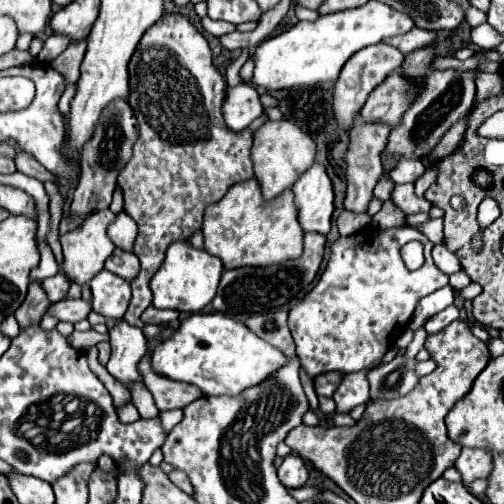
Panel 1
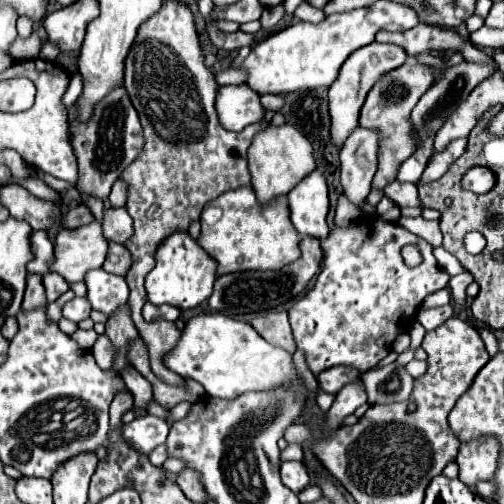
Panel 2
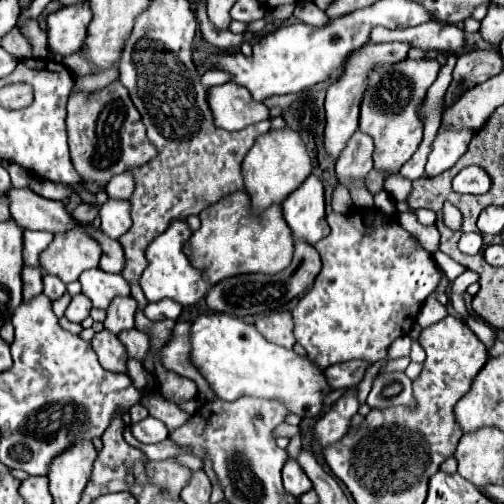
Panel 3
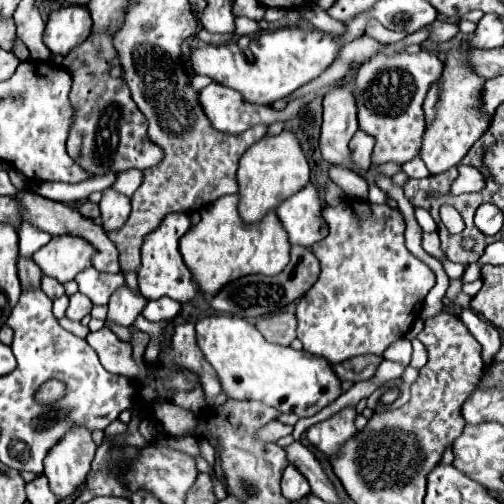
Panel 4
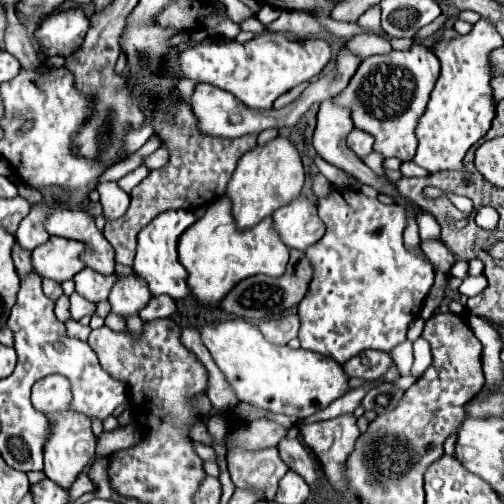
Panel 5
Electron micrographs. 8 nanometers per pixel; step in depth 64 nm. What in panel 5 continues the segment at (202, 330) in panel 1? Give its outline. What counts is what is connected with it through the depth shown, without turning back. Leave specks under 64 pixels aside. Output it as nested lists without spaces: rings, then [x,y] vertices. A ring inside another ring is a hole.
[[[244,318],[204,324],[200,336],[240,402],[252,402],[274,414],[288,414],[304,420],[350,390],[348,376],[344,376],[336,360],[302,348],[292,350],[290,346],[276,346]]]

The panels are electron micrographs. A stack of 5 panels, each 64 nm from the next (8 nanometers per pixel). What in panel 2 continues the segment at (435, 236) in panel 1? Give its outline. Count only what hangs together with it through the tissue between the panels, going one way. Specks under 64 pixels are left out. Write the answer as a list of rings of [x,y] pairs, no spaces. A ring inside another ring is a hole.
[[[400,218],[400,226],[408,228],[416,236],[422,236],[428,240],[434,248],[442,244],[442,232],[440,232],[440,222],[438,220],[424,220],[424,218]]]

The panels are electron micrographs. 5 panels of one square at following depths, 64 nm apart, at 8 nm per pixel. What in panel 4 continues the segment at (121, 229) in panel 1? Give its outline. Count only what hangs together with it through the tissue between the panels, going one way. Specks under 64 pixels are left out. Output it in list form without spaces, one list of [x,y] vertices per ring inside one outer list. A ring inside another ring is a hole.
[[[106,188],[102,194],[104,194],[100,200],[102,228],[106,232],[116,232],[126,224],[130,216],[130,198],[114,192],[112,188]]]

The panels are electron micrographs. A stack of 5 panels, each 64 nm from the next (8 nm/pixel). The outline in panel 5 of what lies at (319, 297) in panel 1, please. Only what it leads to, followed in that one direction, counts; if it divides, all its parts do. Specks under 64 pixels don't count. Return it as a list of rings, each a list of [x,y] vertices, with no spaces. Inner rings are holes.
[[[334,186],[328,198],[318,198],[318,216],[326,224],[326,234],[306,250],[306,256],[314,266],[314,278],[304,300],[298,304],[298,338],[302,348],[324,354],[340,364],[364,350],[392,350],[396,344],[406,340],[410,322],[416,320],[430,288],[434,286],[432,264],[404,248],[404,208],[400,204],[386,206],[378,200],[366,198],[362,192]]]

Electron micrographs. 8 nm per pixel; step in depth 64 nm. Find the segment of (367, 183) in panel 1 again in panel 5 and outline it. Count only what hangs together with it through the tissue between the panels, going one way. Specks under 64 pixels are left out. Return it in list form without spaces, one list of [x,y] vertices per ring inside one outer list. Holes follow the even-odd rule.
[[[354,128],[354,132],[348,136],[348,146],[352,148],[352,152],[360,160],[364,160],[372,152],[372,144],[374,144],[374,140],[372,140],[372,136],[368,132],[362,132],[362,130]]]

